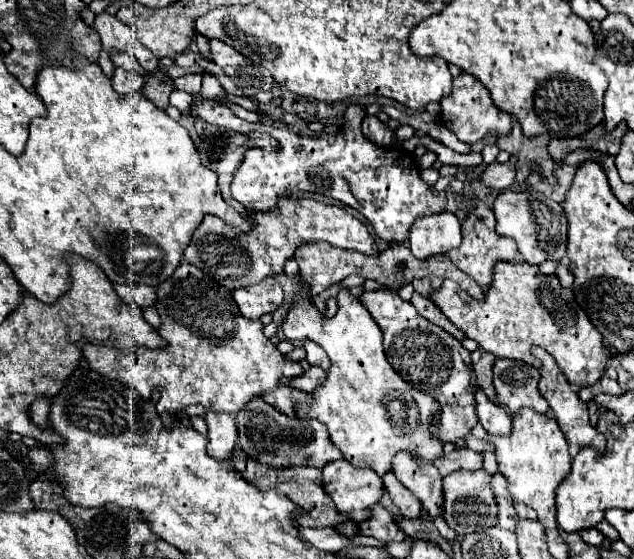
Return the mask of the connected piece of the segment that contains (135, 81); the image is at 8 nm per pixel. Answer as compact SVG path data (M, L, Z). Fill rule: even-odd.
M115 67L115 73L111 77L113 81L113 89L119 93L119 95L129 95L129 93L135 93L143 87L145 79L139 75L139 73L131 73L123 67Z

